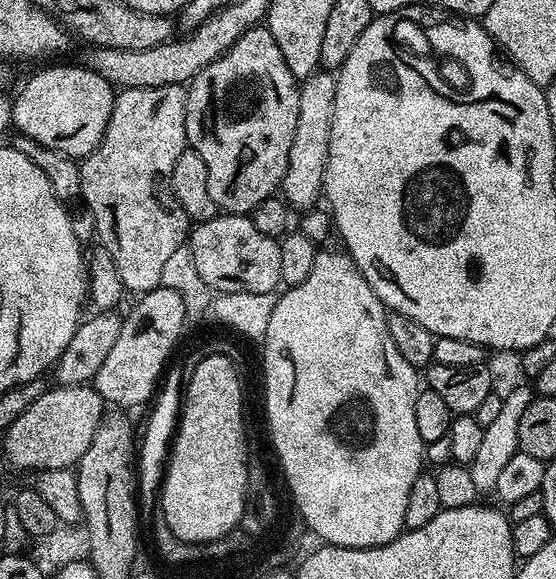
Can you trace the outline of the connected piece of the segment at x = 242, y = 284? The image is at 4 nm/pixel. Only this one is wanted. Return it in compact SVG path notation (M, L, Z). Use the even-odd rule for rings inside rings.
M217 213L210 221L195 224L190 231L190 246L194 257L194 266L198 269L198 277L211 287L213 292L270 293L281 286L280 244L277 240L266 237L266 233L254 229L248 215Z

